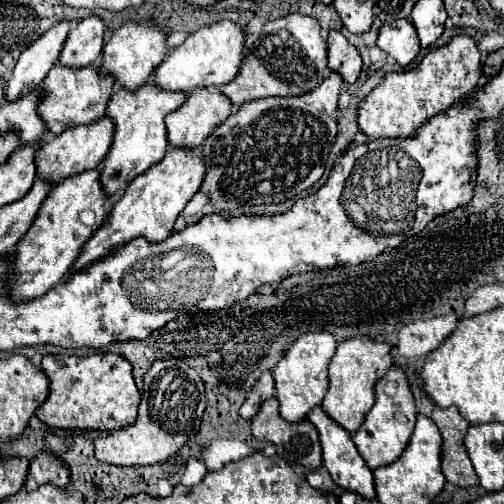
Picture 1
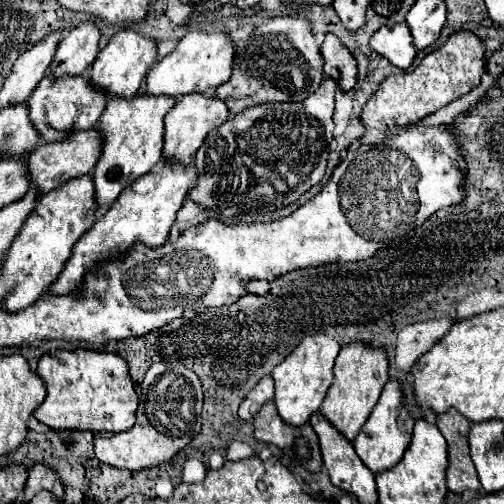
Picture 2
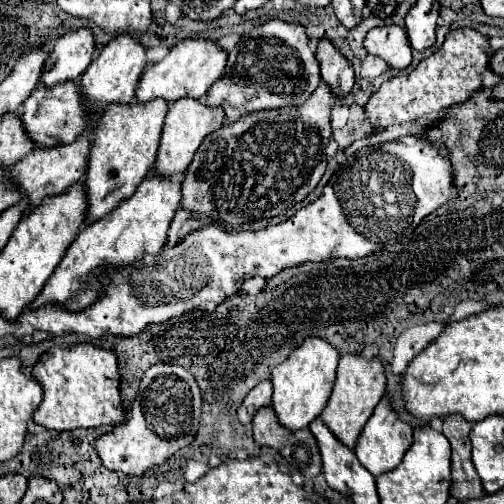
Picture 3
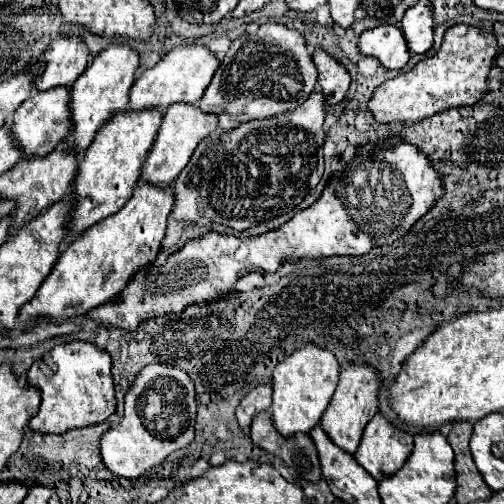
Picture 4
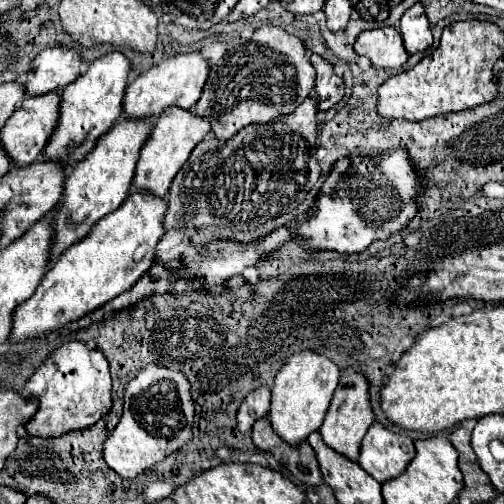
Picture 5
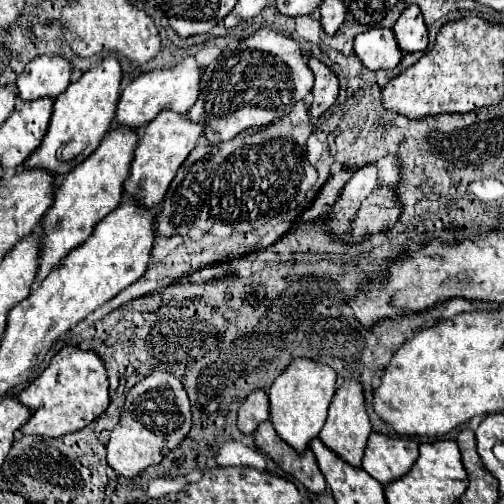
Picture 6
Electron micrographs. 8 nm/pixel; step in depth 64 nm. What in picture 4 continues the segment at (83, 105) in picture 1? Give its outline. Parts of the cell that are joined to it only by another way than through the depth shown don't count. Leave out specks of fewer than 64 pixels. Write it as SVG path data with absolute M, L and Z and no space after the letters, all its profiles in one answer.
M68 86L52 88L48 92L34 92L16 110L10 128L12 128L12 136L14 136L16 144L24 152L24 158L46 156L48 152L52 152L60 144L64 144L64 140L72 132L72 114L68 110Z

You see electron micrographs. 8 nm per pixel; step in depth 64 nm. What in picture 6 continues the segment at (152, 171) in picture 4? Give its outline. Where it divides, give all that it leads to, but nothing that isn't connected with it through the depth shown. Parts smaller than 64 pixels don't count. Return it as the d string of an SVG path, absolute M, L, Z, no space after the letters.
M172 110L160 112L142 132L138 140L138 148L134 154L130 176L124 184L124 190L128 196L140 200L146 208L158 206L176 176L182 162L188 158L188 154L194 150L196 142L202 138L202 124L196 124L188 120L186 114L178 114Z

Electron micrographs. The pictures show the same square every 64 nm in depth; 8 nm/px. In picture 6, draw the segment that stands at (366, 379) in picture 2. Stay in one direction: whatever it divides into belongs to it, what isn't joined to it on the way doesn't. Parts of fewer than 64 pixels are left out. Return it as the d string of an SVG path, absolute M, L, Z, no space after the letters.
M342 380L342 384L338 386L338 390L336 390L332 402L330 402L328 418L326 418L326 424L320 430L320 436L318 438L332 452L336 452L342 460L346 460L352 466L360 466L370 432L372 432L372 424L370 424L370 418L366 414L366 406L364 406L364 390L362 390L362 384L356 382L356 380Z

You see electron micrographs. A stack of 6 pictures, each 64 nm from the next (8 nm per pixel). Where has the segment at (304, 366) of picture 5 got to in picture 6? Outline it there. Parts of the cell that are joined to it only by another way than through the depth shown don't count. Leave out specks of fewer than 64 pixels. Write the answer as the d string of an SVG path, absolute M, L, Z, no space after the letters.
M292 360L292 364L270 386L270 422L276 434L288 442L296 452L304 452L312 438L318 436L326 422L330 400L336 392L338 374L326 364L314 364L312 360Z

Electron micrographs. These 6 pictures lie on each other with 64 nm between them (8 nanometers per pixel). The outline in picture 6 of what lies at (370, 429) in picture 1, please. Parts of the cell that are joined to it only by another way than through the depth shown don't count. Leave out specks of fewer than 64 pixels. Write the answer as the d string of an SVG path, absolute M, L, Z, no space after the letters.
M370 432L362 468L380 484L402 478L418 458L418 442L410 438L392 438L388 434Z

